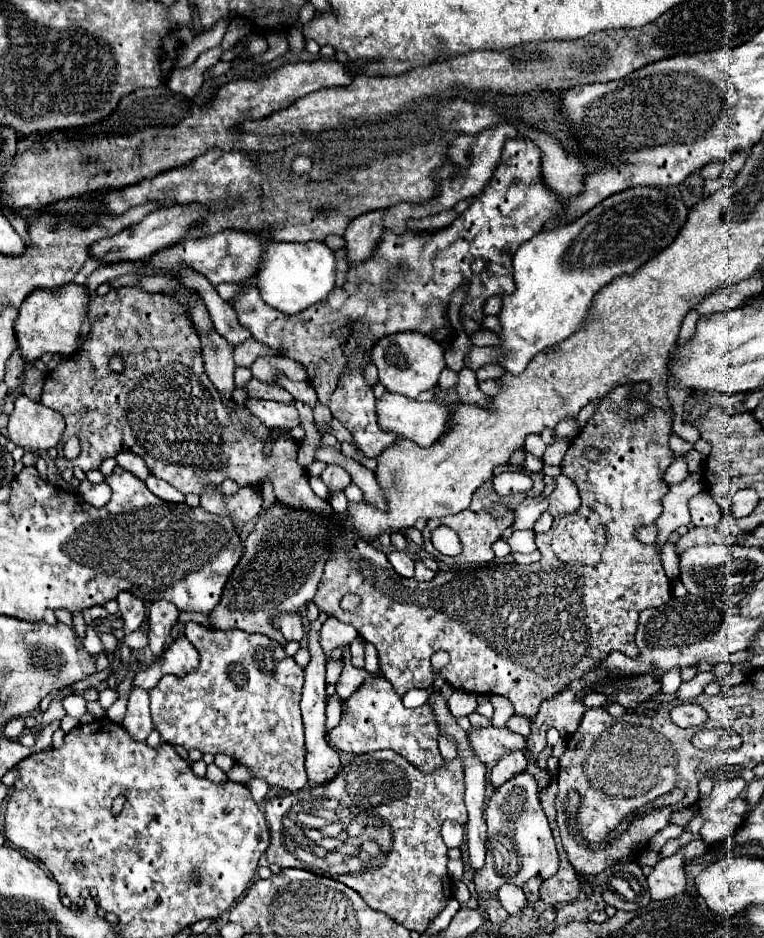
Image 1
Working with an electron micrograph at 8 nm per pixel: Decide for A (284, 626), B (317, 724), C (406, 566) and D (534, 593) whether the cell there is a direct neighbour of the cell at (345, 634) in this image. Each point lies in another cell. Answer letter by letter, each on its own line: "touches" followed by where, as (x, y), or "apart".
A: apart
B: touches (319, 637)
C: apart
D: touches (345, 622)

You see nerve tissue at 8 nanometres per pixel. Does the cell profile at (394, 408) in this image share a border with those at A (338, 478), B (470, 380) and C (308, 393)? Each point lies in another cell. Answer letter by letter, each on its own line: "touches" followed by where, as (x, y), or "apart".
A: apart
B: touches (455, 394)
C: apart

